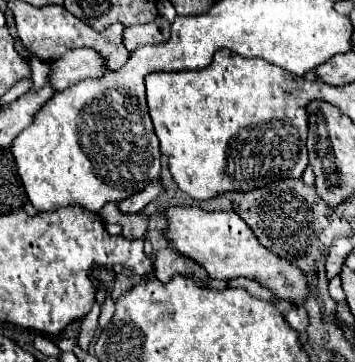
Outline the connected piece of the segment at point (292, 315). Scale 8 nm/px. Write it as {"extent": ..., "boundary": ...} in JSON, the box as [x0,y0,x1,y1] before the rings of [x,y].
{"extent":[283,306,307,332],"boundary":[[[291,306],[289,310],[285,310],[283,312],[283,316],[285,316],[285,320],[287,320],[287,324],[291,326],[291,328],[295,328],[297,332],[303,332],[303,330],[307,330],[307,310],[303,308],[303,306]]]}

